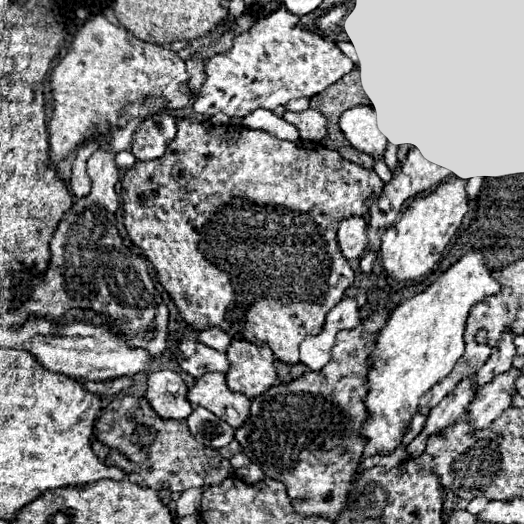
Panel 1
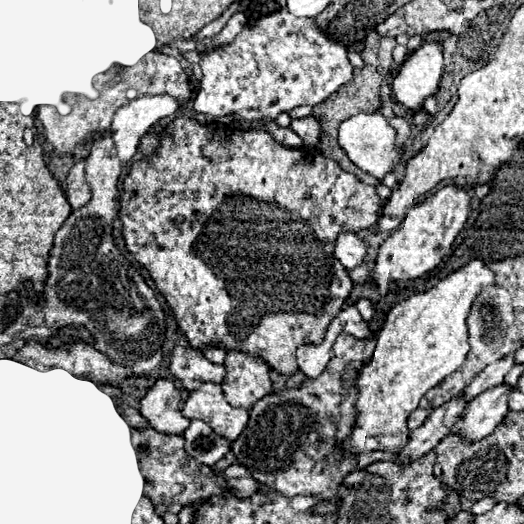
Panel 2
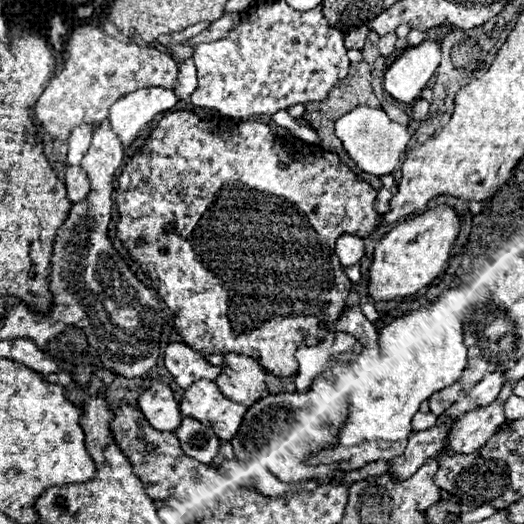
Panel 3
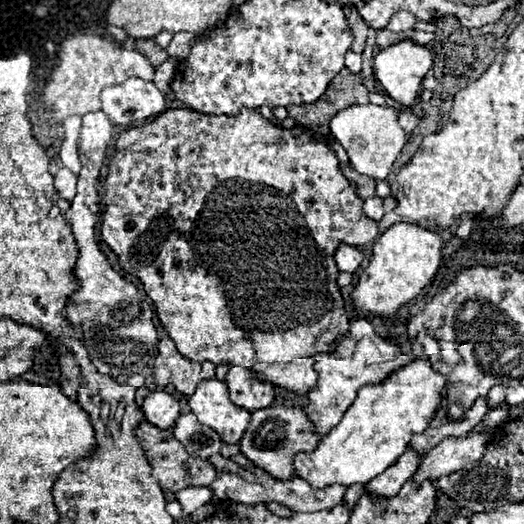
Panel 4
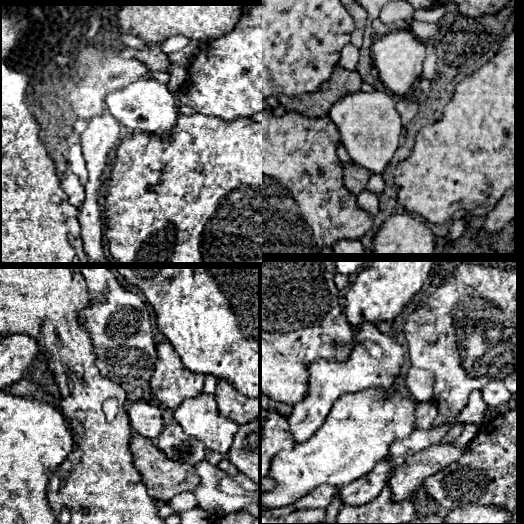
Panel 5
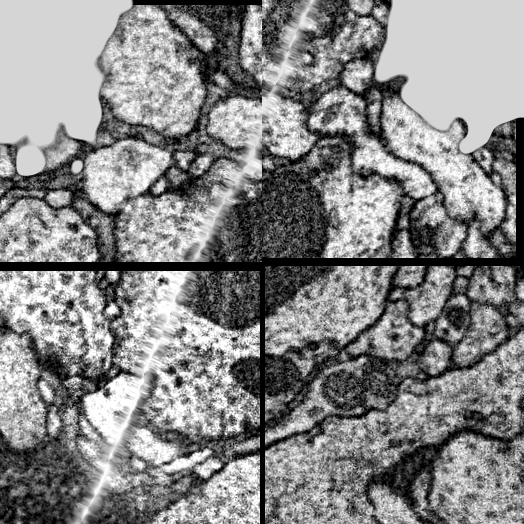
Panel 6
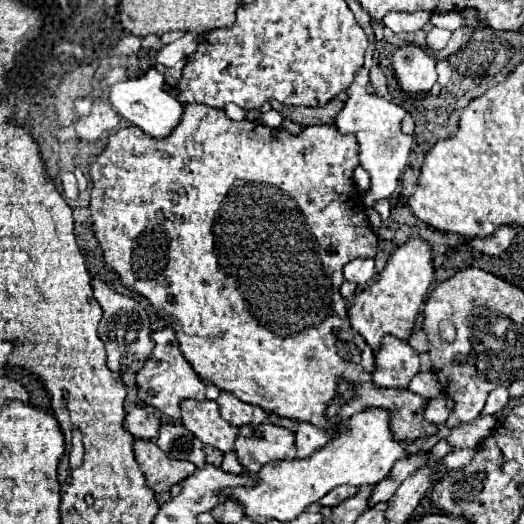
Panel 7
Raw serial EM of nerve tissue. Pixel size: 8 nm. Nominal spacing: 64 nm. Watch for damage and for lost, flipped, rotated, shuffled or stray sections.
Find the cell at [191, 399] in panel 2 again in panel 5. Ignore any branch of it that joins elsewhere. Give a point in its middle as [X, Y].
[200, 419]

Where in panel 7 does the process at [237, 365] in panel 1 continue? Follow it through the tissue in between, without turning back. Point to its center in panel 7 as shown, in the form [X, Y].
[238, 414]

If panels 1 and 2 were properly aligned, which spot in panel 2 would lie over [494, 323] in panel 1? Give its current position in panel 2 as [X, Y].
[500, 323]

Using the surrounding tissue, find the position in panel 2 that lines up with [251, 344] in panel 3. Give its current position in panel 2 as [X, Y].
[252, 349]

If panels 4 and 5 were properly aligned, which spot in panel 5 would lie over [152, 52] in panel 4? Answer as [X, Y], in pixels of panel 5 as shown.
[161, 57]

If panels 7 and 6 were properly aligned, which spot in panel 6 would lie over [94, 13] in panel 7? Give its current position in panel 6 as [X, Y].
[32, 473]

